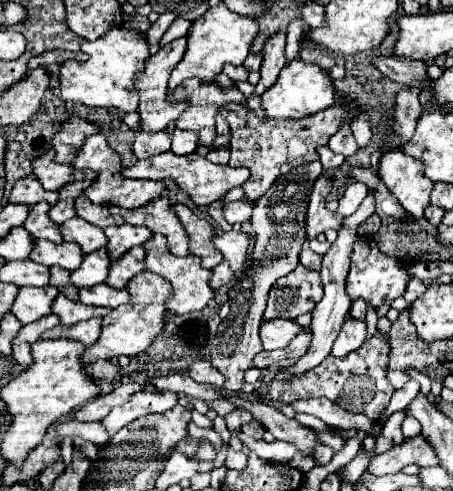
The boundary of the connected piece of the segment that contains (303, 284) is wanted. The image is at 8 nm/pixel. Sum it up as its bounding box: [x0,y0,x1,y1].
[263,265,323,321]

